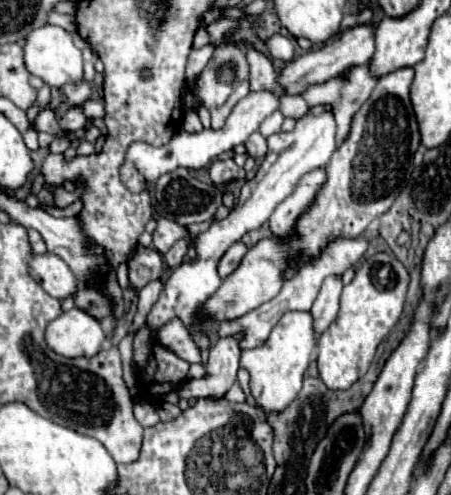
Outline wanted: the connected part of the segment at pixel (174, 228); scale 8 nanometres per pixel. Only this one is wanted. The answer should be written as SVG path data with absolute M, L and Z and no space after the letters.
M161 217L157 221L157 229L153 233L153 247L159 251L159 253L167 253L171 249L171 245L183 237L187 237L187 229L177 223L177 221L171 221L171 219L165 219Z

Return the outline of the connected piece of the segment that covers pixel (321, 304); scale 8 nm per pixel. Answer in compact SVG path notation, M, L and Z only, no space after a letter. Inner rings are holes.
M329 277L325 279L319 297L315 299L311 307L313 315L313 331L317 331L317 337L329 327L329 323L335 321L337 311L339 311L339 297L341 297L341 277Z

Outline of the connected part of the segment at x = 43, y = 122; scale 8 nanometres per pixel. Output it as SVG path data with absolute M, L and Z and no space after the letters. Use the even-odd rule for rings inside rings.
M47 107L47 109L43 109L43 111L39 113L39 117L37 117L37 121L35 121L35 129L37 129L37 131L51 133L51 135L55 135L55 137L67 137L67 135L69 135L69 131L61 131L61 127L59 127L59 123L57 123L51 107Z

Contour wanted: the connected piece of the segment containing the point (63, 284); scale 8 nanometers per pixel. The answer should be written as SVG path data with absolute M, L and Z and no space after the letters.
M53 253L33 255L29 263L29 273L51 297L59 301L73 297L79 289L73 271L67 267L67 263L61 257Z

